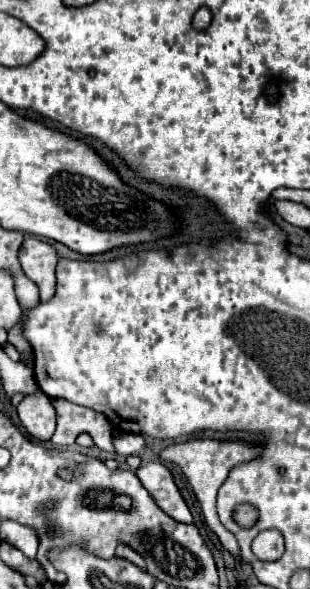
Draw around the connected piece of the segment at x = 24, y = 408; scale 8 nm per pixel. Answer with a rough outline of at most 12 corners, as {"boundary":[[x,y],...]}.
{"boundary":[[40,390],[24,396],[18,418],[36,440],[56,430],[56,412]]}

